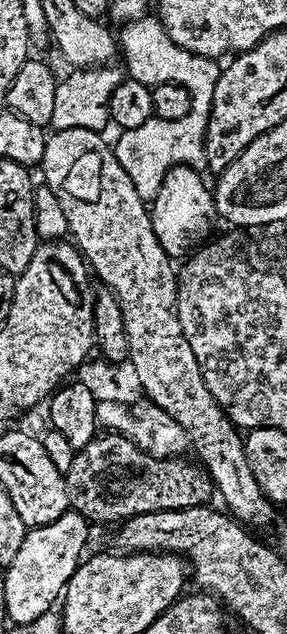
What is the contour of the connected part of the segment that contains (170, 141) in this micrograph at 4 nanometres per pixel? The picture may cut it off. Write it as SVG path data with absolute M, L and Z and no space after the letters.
M145 18L129 23L118 32L118 48L124 52L123 67L133 80L149 86L177 84L190 94L192 109L177 120L147 120L134 130L123 130L114 140L114 151L122 170L130 174L138 198L151 202L171 168L188 165L199 169L204 164L204 135L208 125L208 115L212 109L214 86L218 82L222 68L211 56L196 56L190 50L178 46L166 34L164 25L156 18Z

